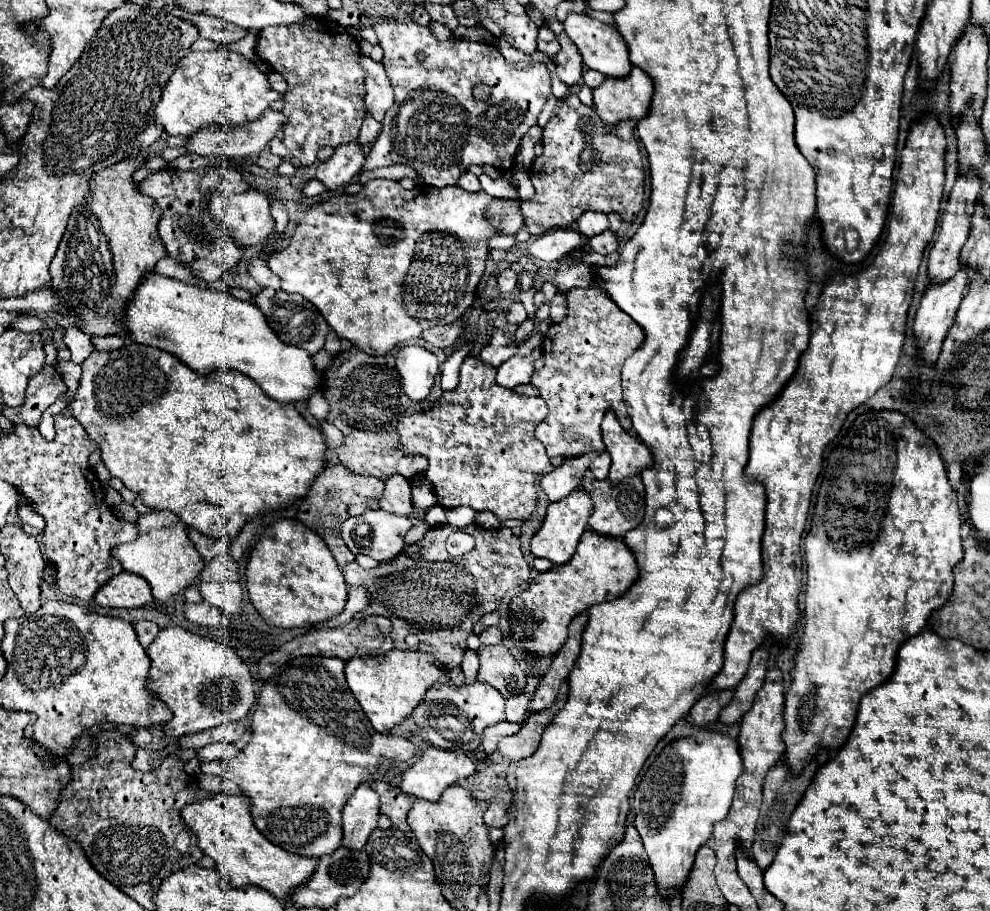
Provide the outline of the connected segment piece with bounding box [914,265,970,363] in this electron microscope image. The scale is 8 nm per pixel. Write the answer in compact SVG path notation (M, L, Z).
M960 265L960 269L956 271L954 277L950 277L948 281L942 281L942 283L932 283L926 293L922 295L922 301L920 301L920 307L918 307L918 313L916 313L916 319L914 319L914 335L916 335L916 343L920 347L920 357L926 361L926 363L934 363L940 355L940 349L942 349L942 341L954 321L954 315L956 315L956 309L964 297L964 291L966 291L966 285L968 285L968 267L966 265Z

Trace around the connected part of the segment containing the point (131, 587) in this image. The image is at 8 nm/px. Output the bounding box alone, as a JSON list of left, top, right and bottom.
[94,571,154,609]

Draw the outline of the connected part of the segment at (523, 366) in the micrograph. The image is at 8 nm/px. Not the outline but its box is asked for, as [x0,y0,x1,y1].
[496,355,534,389]

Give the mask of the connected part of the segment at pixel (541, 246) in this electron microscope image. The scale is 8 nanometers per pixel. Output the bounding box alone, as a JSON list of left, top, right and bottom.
[528,227,586,261]

